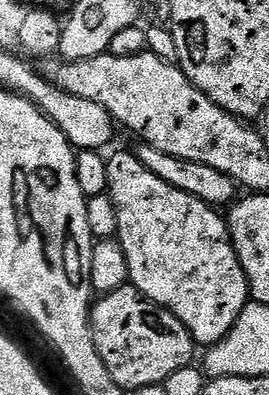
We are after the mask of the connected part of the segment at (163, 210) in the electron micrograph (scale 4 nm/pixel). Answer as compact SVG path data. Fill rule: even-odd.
M116 151L107 156L108 188L107 194L114 201L118 213L116 235L124 250L123 266L128 272L131 286L135 287L145 299L157 307L165 307L192 334L193 340L207 349L220 343L234 329L240 314L250 302L248 278L236 256L232 238L228 232L225 216L220 215L215 206L202 202L198 197L162 181L150 169L140 164L140 159L129 151Z

